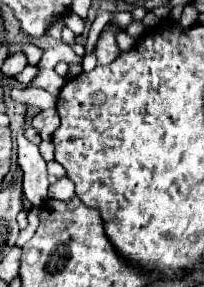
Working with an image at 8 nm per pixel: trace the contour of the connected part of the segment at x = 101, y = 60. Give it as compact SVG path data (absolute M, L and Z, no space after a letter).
M108 27L96 45L96 57L98 57L98 65L108 65L112 63L116 57L120 55L120 49L116 45L116 29Z

